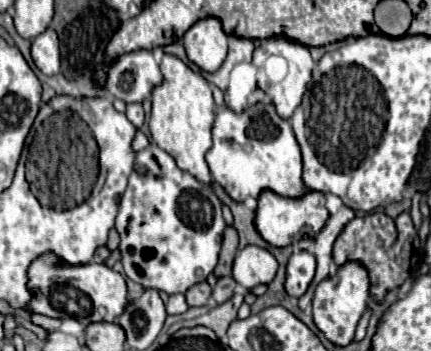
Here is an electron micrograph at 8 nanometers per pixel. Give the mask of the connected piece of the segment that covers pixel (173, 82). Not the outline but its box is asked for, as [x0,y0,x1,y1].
[148,55,215,187]

